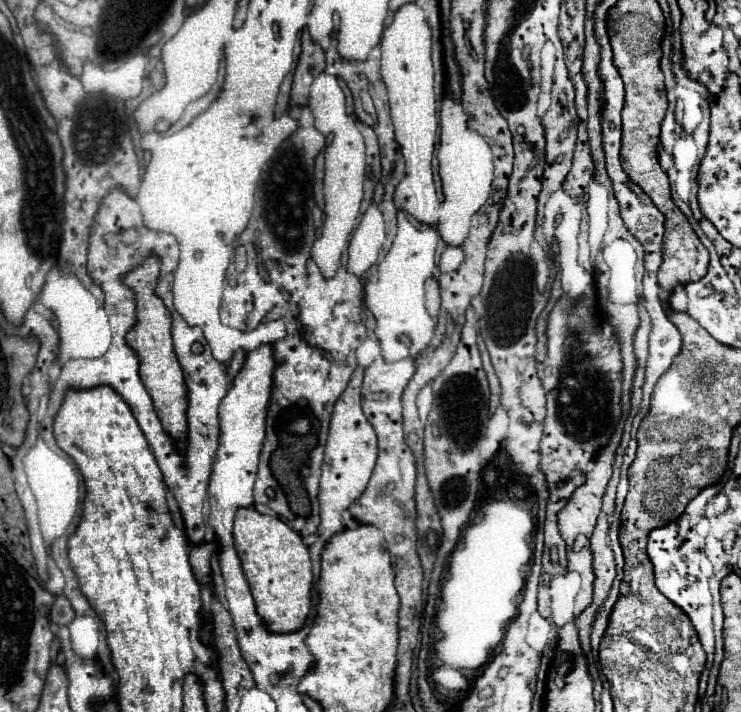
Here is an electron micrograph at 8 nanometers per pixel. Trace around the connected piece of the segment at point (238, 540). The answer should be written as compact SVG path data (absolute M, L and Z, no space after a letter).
M238 508L234 520L234 544L238 556L242 560L242 568L246 572L246 580L250 590L254 592L254 602L258 604L258 614L274 628L274 632L294 632L294 628L302 628L308 612L310 612L310 588L312 588L312 566L308 548L302 542L300 534L292 530L284 520L270 514L260 514L256 508Z

